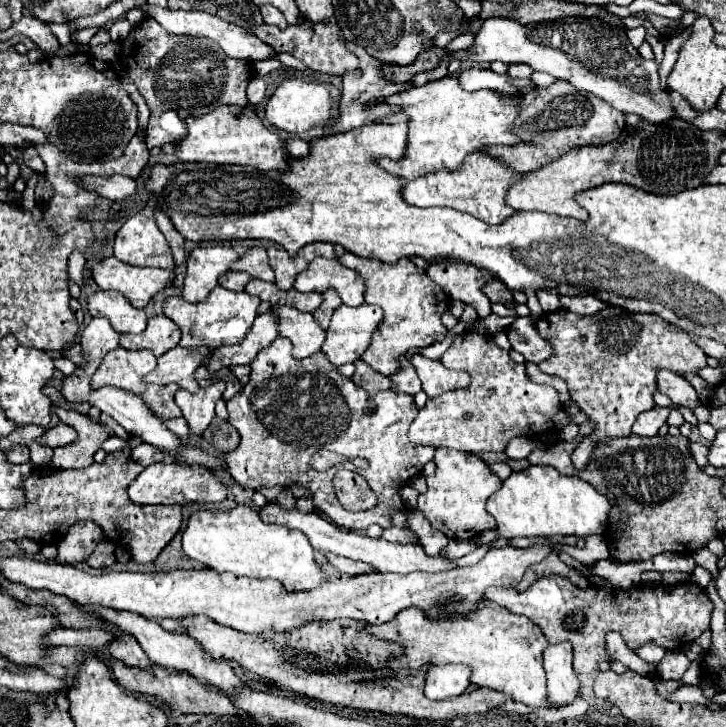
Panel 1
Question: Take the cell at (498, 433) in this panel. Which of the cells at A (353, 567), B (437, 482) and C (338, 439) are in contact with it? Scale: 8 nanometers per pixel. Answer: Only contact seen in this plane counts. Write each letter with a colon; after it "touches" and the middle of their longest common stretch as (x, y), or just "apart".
A: apart
B: touches (455, 449)
C: touches (408, 436)

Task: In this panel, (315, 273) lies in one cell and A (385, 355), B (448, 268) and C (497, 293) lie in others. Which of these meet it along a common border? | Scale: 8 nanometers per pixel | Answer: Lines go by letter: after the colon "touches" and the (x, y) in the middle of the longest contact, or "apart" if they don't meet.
A: touches (357, 272)
B: apart
C: apart

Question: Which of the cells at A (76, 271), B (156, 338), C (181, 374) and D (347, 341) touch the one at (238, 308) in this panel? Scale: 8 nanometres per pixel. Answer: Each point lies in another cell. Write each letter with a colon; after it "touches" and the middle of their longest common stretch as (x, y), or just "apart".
A: apart
B: touches (175, 324)
C: touches (192, 348)
D: apart

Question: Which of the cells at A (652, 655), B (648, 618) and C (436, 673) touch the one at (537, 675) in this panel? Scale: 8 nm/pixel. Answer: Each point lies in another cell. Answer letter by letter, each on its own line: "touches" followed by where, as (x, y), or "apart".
A: apart
B: touches (523, 616)
C: touches (456, 663)

